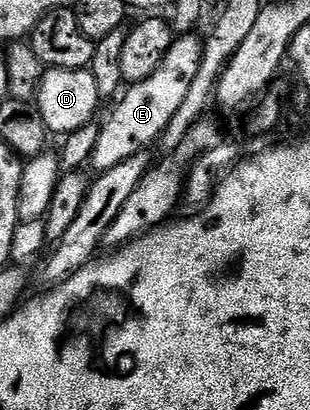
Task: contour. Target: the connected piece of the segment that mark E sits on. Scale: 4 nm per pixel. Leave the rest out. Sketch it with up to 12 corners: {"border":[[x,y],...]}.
{"border":[[174,37],[100,123],[94,171],[148,151],[182,107],[204,41]]}

